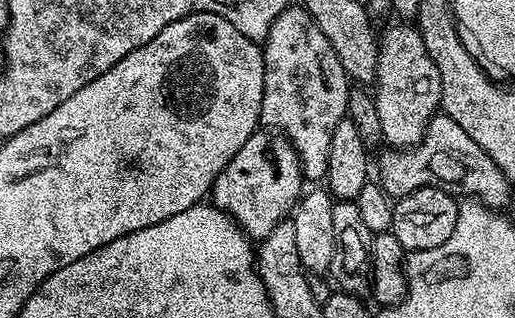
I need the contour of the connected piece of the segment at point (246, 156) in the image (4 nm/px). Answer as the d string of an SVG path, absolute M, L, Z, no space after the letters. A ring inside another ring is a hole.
M256 129L249 141L237 149L233 161L221 169L217 181L213 181L209 199L244 231L248 239L258 241L269 237L279 222L290 216L304 190L303 166L291 142L284 135Z

